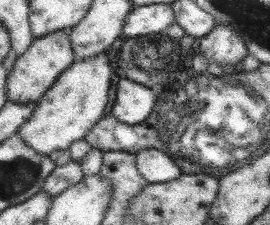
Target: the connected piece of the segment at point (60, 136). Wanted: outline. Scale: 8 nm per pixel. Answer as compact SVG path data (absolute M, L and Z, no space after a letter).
M98 53L90 59L76 61L59 75L58 81L37 103L32 118L18 131L24 141L36 151L50 155L53 151L68 149L70 143L79 140L104 117L108 105L112 65L105 53Z

